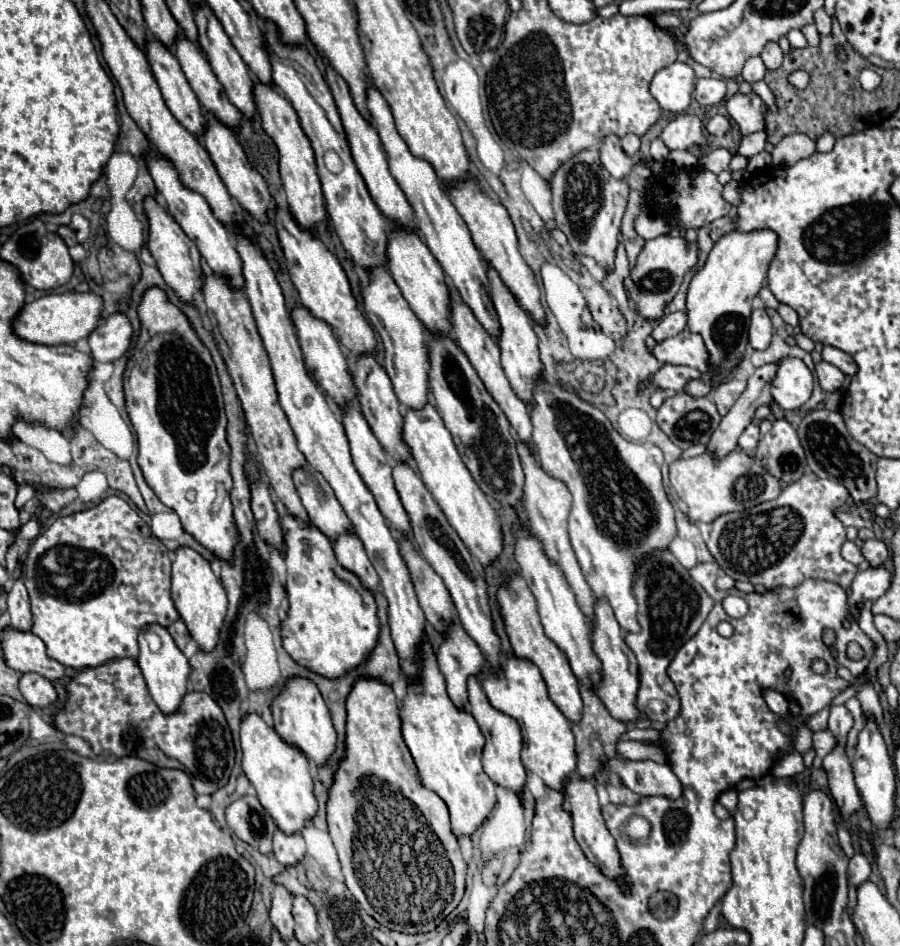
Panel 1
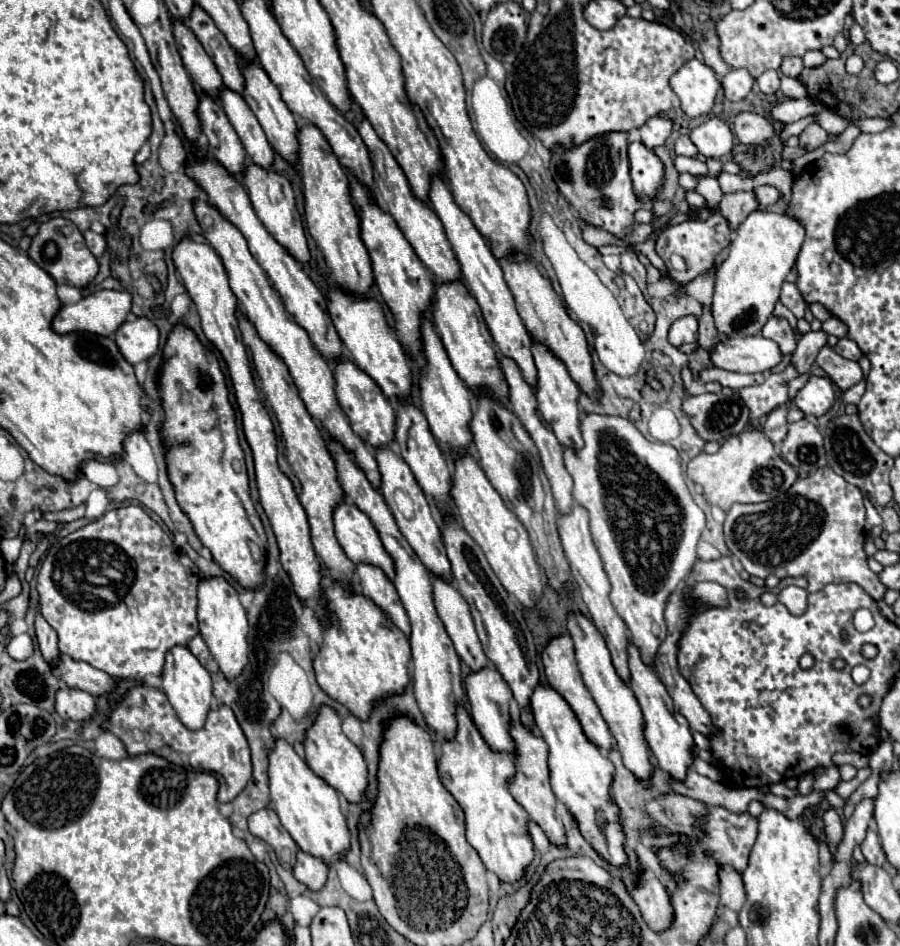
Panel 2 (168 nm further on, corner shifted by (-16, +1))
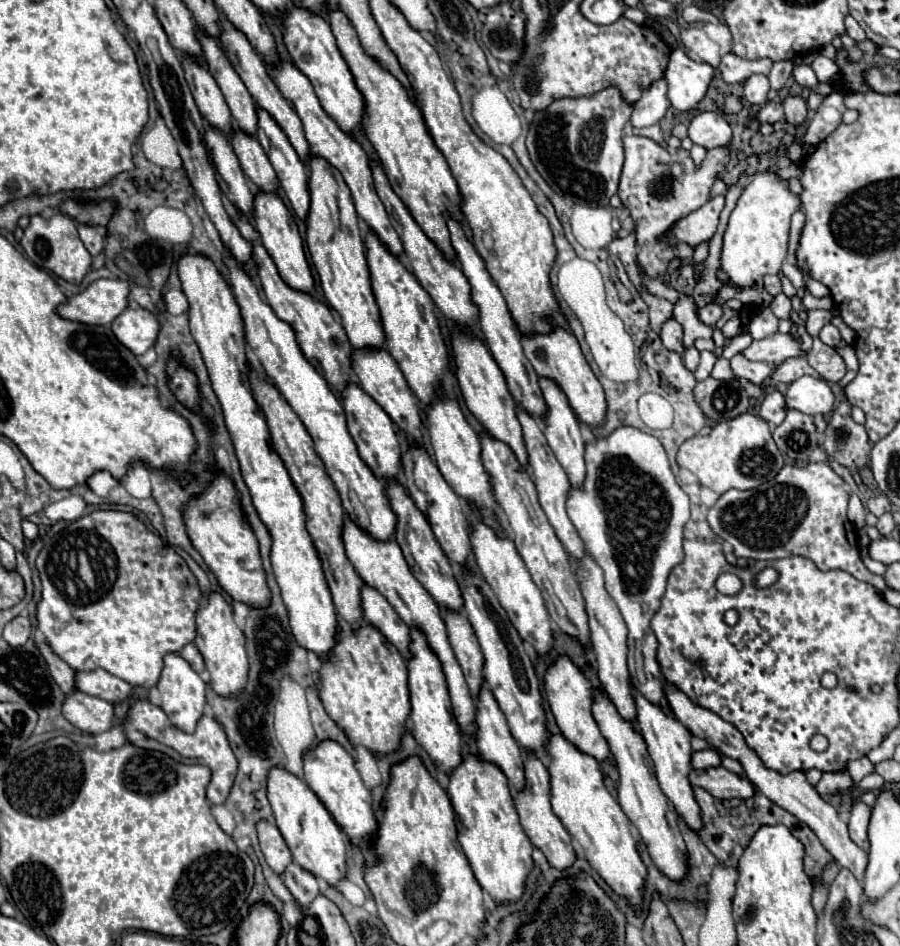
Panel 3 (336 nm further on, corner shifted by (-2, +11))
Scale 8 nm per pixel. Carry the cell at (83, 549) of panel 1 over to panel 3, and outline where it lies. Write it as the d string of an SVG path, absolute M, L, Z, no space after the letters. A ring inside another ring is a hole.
M96 509L90 515L84 515L76 521L72 521L70 525L66 525L66 529L62 529L60 533L54 535L54 539L50 539L42 551L36 557L36 569L40 573L40 581L42 581L42 599L36 605L36 619L38 619L38 629L44 633L46 641L50 641L50 647L54 649L54 653L58 653L58 657L62 657L72 669L76 671L90 671L90 669L106 669L108 673L124 679L130 685L142 685L142 687L154 687L158 683L160 677L160 669L162 669L162 657L166 653L178 653L186 643L194 641L196 637L196 623L194 623L194 613L200 607L202 601L202 593L200 587L196 583L196 577L190 573L186 561L174 551L174 549L164 549L164 541L146 529L146 525L128 511L114 511L114 509Z

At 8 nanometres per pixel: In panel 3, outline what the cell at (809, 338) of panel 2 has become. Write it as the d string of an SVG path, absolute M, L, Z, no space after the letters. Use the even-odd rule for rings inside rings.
M814 309L814 311L808 311L808 319L806 319L806 333L810 337L818 337L820 329L832 319L832 313L830 311L824 311L824 309Z

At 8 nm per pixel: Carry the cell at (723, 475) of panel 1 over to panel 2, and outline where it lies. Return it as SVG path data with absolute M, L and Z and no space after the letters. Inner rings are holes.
M742 431L724 441L716 453L700 453L688 463L688 477L704 487L704 497L728 511L732 503L760 503L788 491L796 481L794 467L782 459L762 431Z

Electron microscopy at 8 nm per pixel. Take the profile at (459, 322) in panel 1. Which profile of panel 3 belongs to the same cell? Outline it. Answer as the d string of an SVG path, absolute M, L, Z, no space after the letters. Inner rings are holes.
M518 407L518 421L522 425L522 435L524 435L524 445L526 445L526 451L528 451L528 465L530 465L530 471L532 471L532 479L534 479L534 485L538 489L538 499L540 499L540 505L550 521L550 525L554 527L558 539L562 541L562 545L566 547L566 551L574 557L574 559L580 559L586 549L584 549L584 543L582 539L578 537L572 521L568 519L566 515L566 493L570 489L570 481L568 481L568 475L564 473L562 465L558 463L556 455L552 453L552 449L548 447L546 443L546 437L536 421L536 417L532 417L528 411L524 411L522 407Z

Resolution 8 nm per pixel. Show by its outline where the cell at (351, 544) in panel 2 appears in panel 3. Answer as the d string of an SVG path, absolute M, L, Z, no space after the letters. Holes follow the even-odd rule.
M348 515L344 519L344 527L342 527L342 541L344 541L346 557L350 559L350 563L358 571L358 575L388 599L388 603L396 609L396 613L400 615L400 619L408 627L418 627L426 635L432 651L442 661L444 675L448 681L448 691L452 697L454 717L466 733L474 733L474 699L470 695L470 689L468 689L464 675L462 675L462 669L452 653L450 643L448 643L448 635L446 635L446 627L444 627L444 621L440 615L440 607L432 599L432 595L422 587L422 583L410 573L410 567L402 555L402 549L398 547L398 543L394 539L378 541L378 539L370 537L370 533L362 533L362 529L358 529L358 525L354 525L354 521Z

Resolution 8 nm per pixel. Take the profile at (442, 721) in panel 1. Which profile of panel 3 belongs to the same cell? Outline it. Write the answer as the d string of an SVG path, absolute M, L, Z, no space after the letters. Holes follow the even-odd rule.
M468 753L450 773L448 797L456 813L458 841L478 883L494 901L516 901L522 895L526 875L532 869L532 843L518 821L506 775L494 763Z

